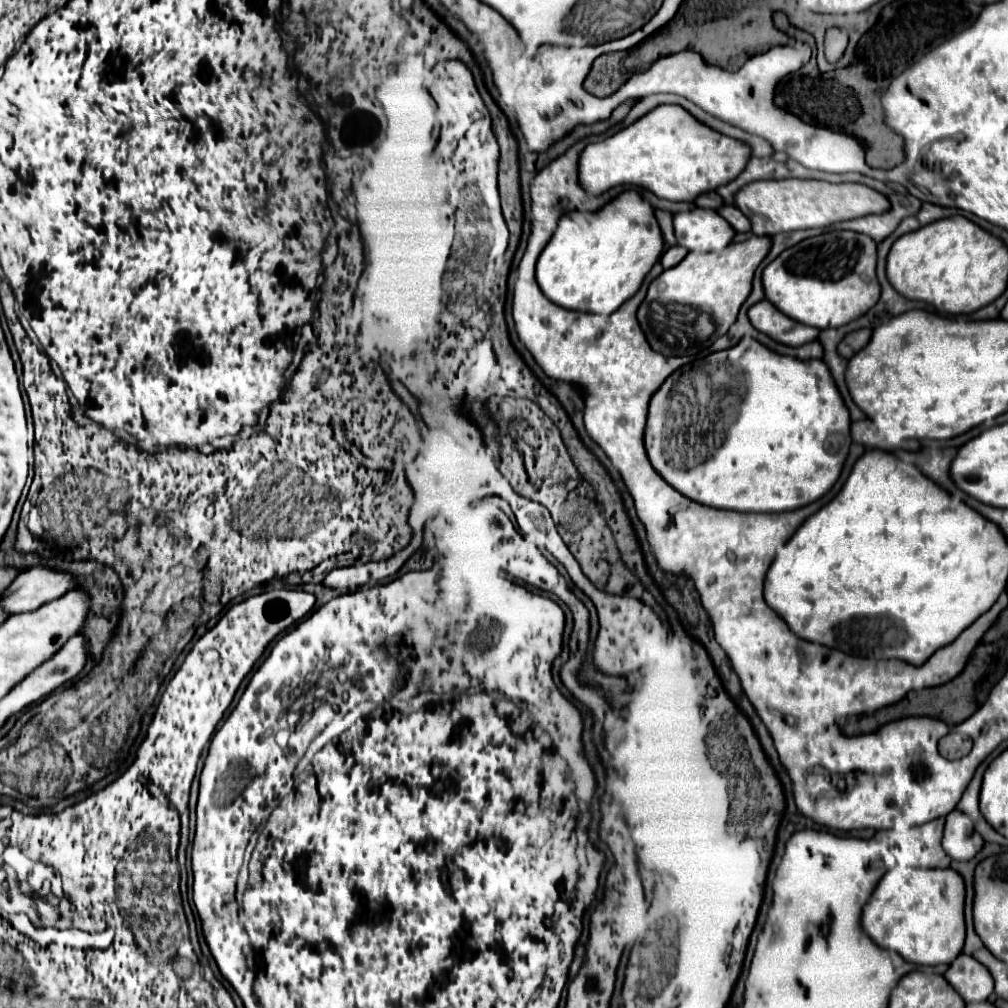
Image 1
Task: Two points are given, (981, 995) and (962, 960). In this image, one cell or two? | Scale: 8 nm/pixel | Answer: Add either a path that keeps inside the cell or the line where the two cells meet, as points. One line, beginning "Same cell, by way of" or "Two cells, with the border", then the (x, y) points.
Same cell, by way of (977, 970)

